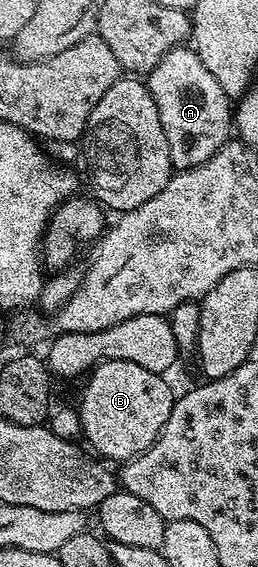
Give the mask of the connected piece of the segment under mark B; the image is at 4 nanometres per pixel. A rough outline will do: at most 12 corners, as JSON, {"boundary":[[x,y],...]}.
{"boundary":[[129,360],[90,371],[86,445],[122,464],[154,444],[177,397]]}

